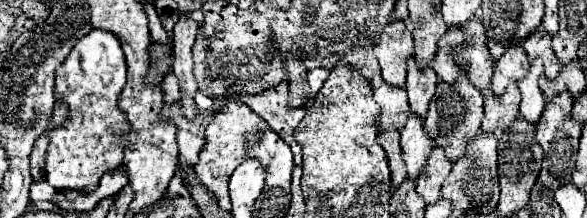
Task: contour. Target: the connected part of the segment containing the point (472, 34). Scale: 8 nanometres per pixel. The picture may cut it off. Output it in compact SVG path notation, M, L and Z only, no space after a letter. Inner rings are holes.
M473 16L467 22L467 26L459 26L457 30L447 30L445 38L441 38L441 42L439 42L437 58L433 60L431 68L447 84L453 84L461 74L465 74L469 84L473 84L479 90L485 90L489 86L491 74L493 74L493 60L489 58L489 50L487 50L485 42L487 42L485 28L483 28L481 20L477 16Z

